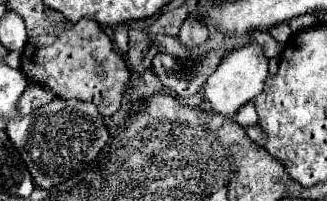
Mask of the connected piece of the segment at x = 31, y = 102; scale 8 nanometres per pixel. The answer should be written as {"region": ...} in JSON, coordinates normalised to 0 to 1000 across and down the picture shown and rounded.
{"region":[[[86,428],[73,448],[73,488],[61,488],[61,547],[73,547],[73,567],[92,567],[98,547],[153,517],[171,488],[171,468],[159,448],[147,448],[141,428]]]}

